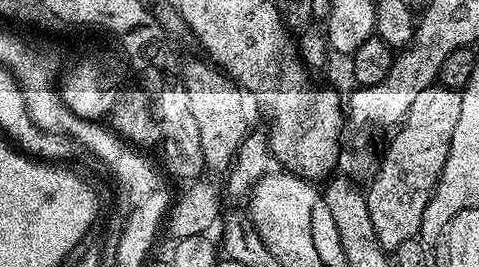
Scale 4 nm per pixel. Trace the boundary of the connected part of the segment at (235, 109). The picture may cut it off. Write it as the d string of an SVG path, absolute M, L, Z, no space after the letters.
M205 59L202 60L186 60L180 72L180 81L186 88L189 107L200 130L200 147L204 150L206 168L222 174L233 164L235 154L252 130L250 108L246 105L248 96L238 81L230 79L220 68L211 66Z

